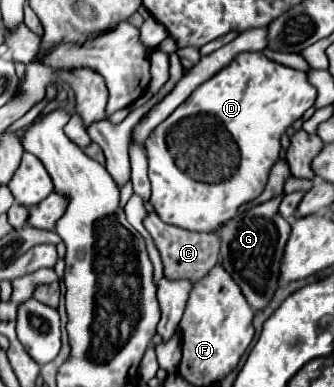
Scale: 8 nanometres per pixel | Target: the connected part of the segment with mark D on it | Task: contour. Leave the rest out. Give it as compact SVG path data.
M244 51L242 55L236 55L232 59L230 65L226 65L222 71L218 71L218 75L214 75L212 79L208 79L206 83L202 83L202 87L198 87L190 99L186 99L186 103L182 103L166 121L162 121L154 131L152 135L148 137L146 141L146 155L148 155L148 177L150 177L150 183L152 183L152 197L150 197L150 203L156 211L156 215L168 223L168 225L174 225L174 227L180 227L180 229L188 229L188 231L218 231L218 227L222 227L222 223L228 223L240 205L244 203L250 203L252 199L256 199L264 187L266 187L266 181L268 181L268 173L272 169L272 165L278 161L280 157L280 139L282 135L298 121L302 119L302 115L314 107L314 101L316 101L316 87L310 85L306 73L302 71L296 71L292 67L286 67L286 65L280 65L280 63L274 63L270 61L264 53L250 53L250 51Z

